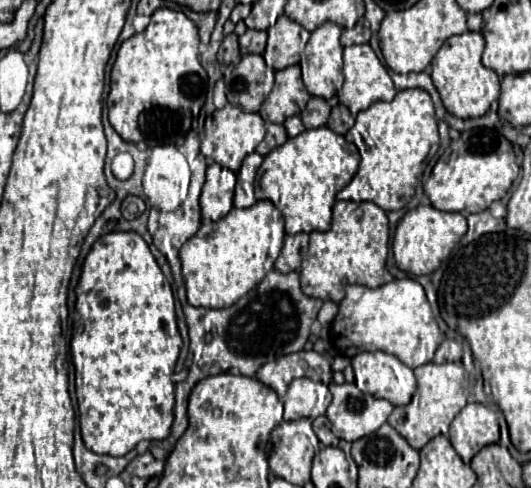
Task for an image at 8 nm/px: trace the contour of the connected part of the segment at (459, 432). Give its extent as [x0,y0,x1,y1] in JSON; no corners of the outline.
[450,404,498,464]

